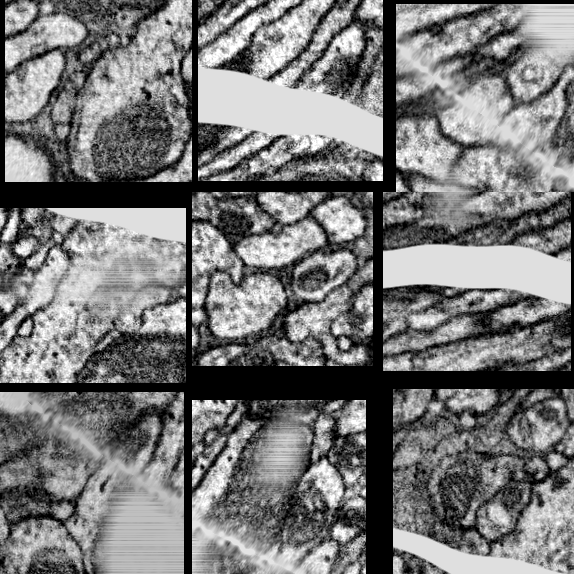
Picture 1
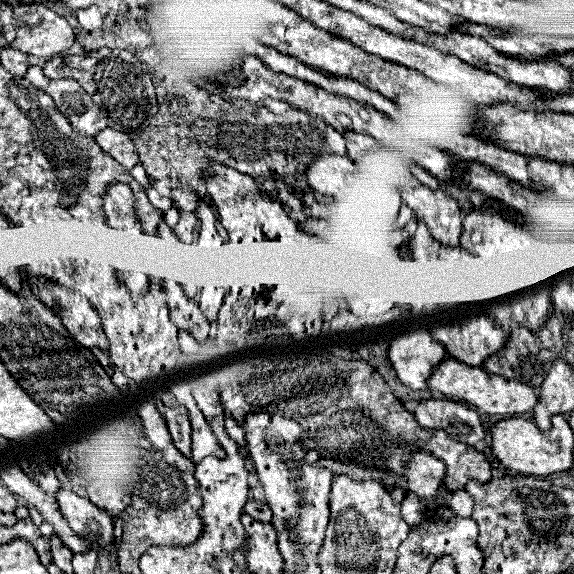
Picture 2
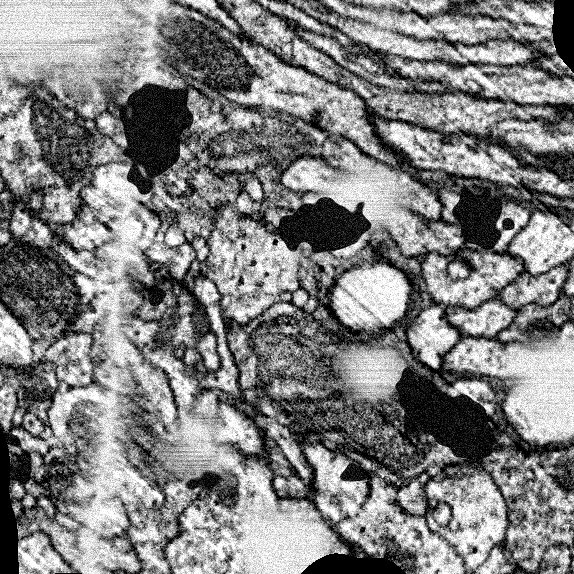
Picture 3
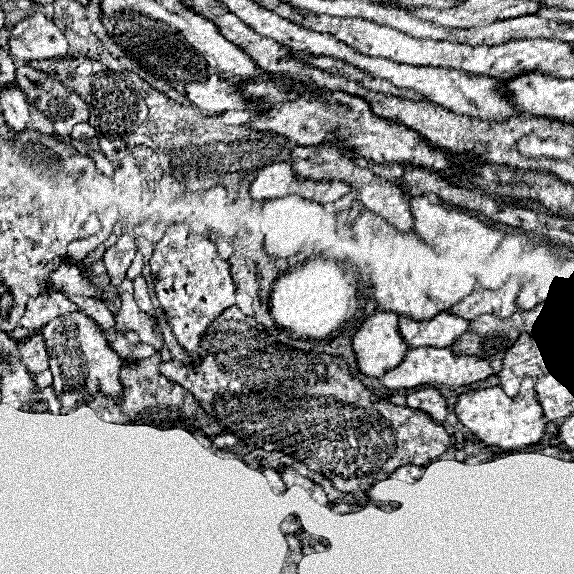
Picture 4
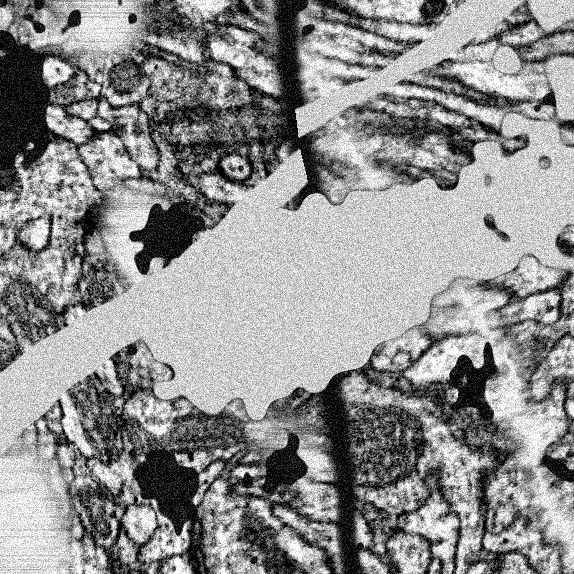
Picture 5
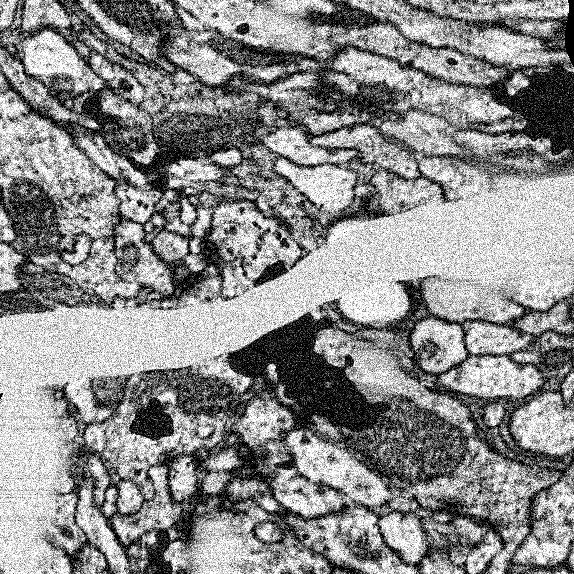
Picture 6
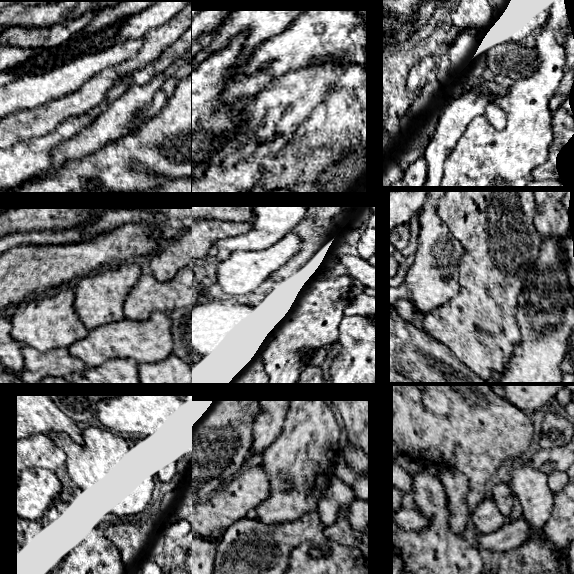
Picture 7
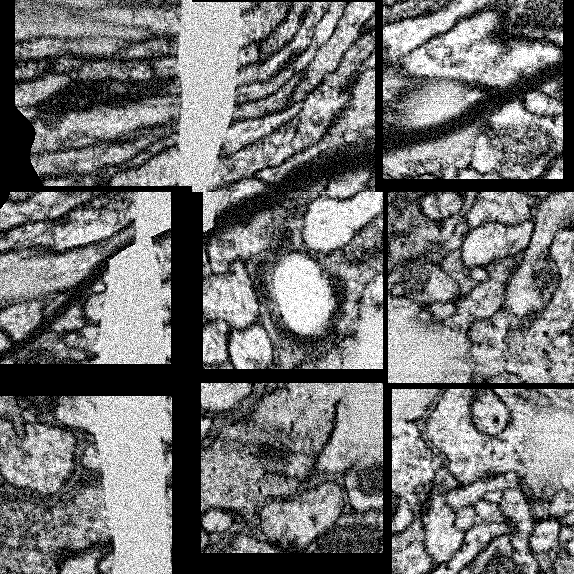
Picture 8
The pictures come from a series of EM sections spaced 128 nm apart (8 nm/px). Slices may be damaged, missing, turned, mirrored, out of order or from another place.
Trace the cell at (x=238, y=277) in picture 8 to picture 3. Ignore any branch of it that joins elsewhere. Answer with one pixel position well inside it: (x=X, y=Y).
(x=489, y=273)

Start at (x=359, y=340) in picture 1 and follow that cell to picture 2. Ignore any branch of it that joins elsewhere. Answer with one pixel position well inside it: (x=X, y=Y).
(x=424, y=472)

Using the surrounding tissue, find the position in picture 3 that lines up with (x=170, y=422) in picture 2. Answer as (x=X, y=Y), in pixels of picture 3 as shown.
(x=186, y=405)

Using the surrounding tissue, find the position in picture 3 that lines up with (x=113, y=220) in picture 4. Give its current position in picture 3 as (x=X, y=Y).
(x=154, y=225)

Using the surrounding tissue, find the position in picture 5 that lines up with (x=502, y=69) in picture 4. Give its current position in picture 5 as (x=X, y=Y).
(x=509, y=84)

